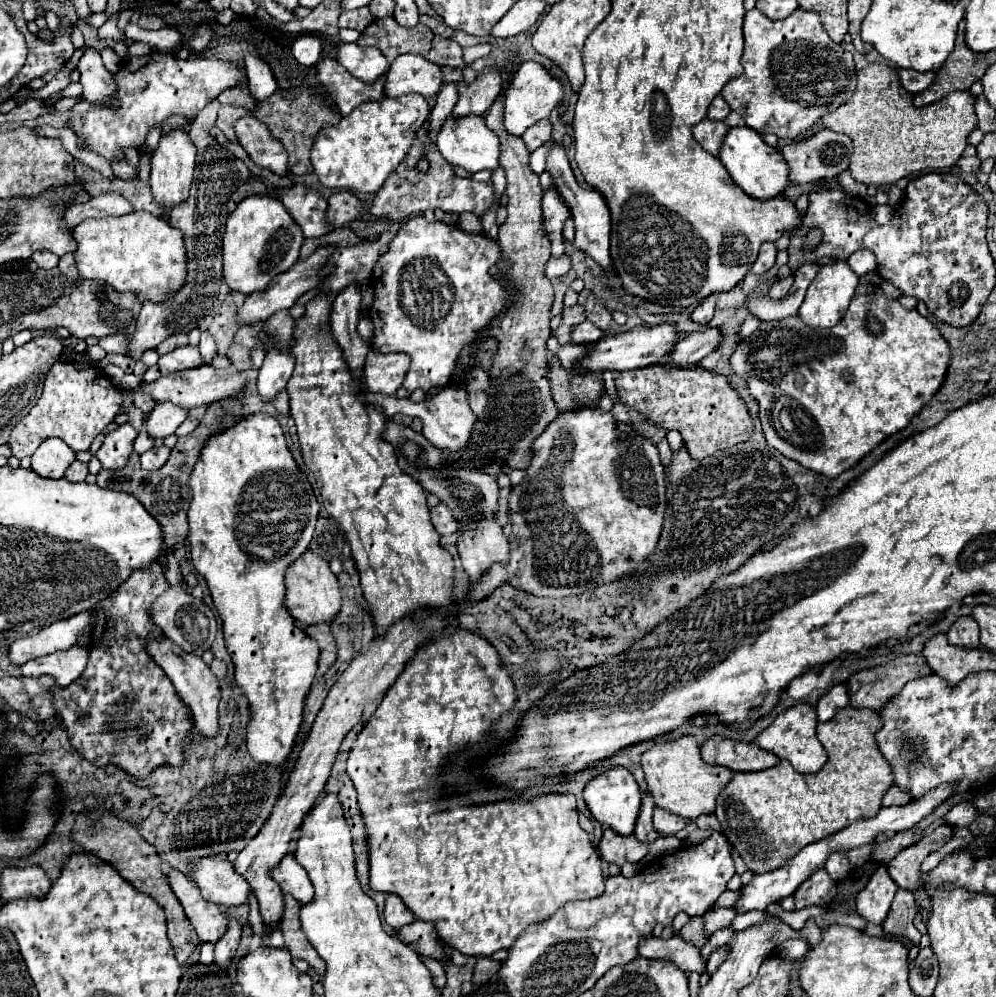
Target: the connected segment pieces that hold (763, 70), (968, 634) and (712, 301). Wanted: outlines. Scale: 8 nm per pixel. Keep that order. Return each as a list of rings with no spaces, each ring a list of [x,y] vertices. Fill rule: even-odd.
[[[799,7],[793,15],[771,21],[761,11],[751,9],[745,13],[743,35],[743,73],[725,83],[721,97],[745,119],[747,127],[761,135],[773,133],[779,139],[793,141],[855,93],[857,71],[853,55],[831,41],[815,11]]]
[[[959,617],[947,631],[947,641],[951,645],[979,647],[979,625],[973,617]]]
[[[717,293],[715,295],[707,295],[691,313],[691,319],[697,321],[697,323],[707,323],[711,321],[713,313],[715,313],[715,307],[717,307]]]

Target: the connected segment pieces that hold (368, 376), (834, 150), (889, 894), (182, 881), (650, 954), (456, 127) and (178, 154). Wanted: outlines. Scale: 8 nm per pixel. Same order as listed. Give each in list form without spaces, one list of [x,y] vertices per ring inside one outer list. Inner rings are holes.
[[[369,349],[367,361],[365,361],[365,385],[371,393],[383,393],[393,395],[409,369],[409,355],[403,353],[385,353],[379,355],[379,351]]]
[[[823,129],[815,135],[811,135],[809,139],[781,147],[781,155],[789,165],[789,181],[797,183],[797,185],[805,185],[805,183],[817,183],[821,179],[831,179],[837,173],[845,171],[849,167],[851,155],[853,155],[853,143],[843,133]]]
[[[881,865],[869,879],[869,883],[863,887],[863,891],[859,891],[857,895],[859,915],[869,923],[879,925],[891,907],[895,891],[897,891],[895,881],[889,877],[885,865]]]
[[[171,867],[167,871],[167,879],[179,903],[183,905],[185,915],[193,923],[199,939],[215,943],[227,929],[227,917],[221,913],[219,905],[205,901],[195,883],[181,871]]]
[[[649,935],[649,937],[641,939],[641,943],[637,945],[637,953],[647,959],[671,961],[681,971],[687,971],[687,973],[689,971],[697,971],[697,973],[705,971],[705,961],[699,957],[699,949],[691,947],[677,935],[673,935],[671,939]]]
[[[467,115],[463,119],[447,119],[437,135],[437,149],[451,165],[459,165],[469,173],[475,171],[495,171],[499,167],[499,139],[497,135],[485,127],[483,117]]]
[[[177,129],[169,135],[163,135],[159,141],[157,151],[151,155],[151,193],[153,199],[161,207],[177,207],[179,203],[189,197],[189,189],[193,183],[193,169],[195,169],[195,145],[189,141],[187,131]]]

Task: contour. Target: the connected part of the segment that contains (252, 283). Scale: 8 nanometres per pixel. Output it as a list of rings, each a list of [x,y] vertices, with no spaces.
[[[267,195],[243,199],[229,215],[223,235],[223,277],[225,283],[243,295],[265,291],[273,277],[285,273],[299,259],[303,245],[301,227],[293,221],[281,201]]]

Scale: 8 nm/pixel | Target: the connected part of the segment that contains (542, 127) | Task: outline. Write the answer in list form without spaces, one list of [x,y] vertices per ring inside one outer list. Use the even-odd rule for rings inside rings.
[[[541,119],[539,123],[531,125],[525,133],[523,133],[523,139],[525,139],[525,145],[533,151],[537,149],[539,145],[543,145],[545,141],[551,139],[551,121],[549,119]]]

